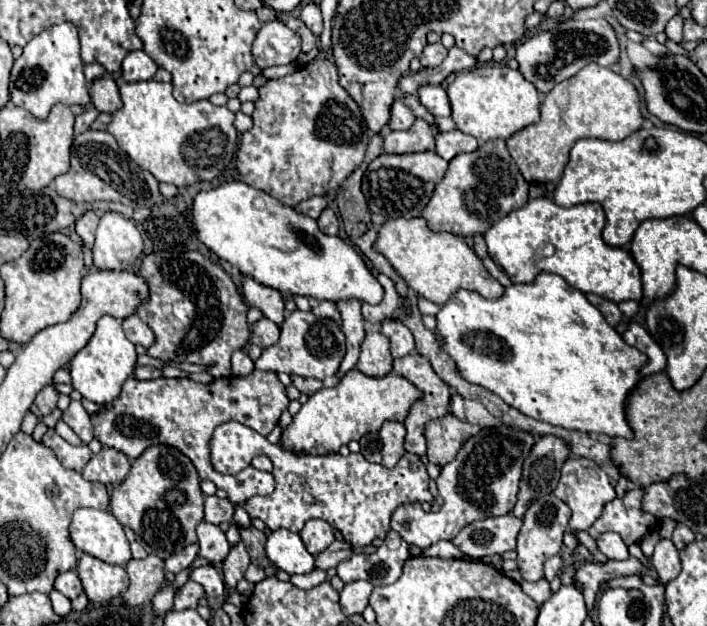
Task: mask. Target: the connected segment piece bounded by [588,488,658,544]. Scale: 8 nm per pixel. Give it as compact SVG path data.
M644 488L626 490L622 498L614 498L604 506L602 516L592 524L588 534L598 538L602 532L616 532L626 544L640 542L648 532L656 530L658 520L642 510Z

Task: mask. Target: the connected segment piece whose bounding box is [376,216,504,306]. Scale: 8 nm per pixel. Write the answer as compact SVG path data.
M396 218L388 220L378 230L376 248L390 260L390 264L402 274L410 288L414 288L420 296L434 304L444 304L452 292L472 290L488 300L498 300L504 294L504 286L492 278L492 274L484 268L482 260L460 236L454 234L436 234L428 230L424 218Z

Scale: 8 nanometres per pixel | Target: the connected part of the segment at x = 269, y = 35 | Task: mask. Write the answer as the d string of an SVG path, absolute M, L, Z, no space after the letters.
M280 20L266 22L252 44L254 62L262 70L276 64L292 64L300 52L300 36Z

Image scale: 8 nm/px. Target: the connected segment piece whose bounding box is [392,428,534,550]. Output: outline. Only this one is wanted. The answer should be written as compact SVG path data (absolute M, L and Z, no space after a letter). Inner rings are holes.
M484 428L472 436L458 452L458 458L442 466L436 478L438 494L444 504L438 512L426 512L420 504L402 504L394 510L394 530L412 546L428 548L438 540L452 540L466 524L484 516L502 516L512 512L518 494L522 462L530 454L534 436L514 428Z

